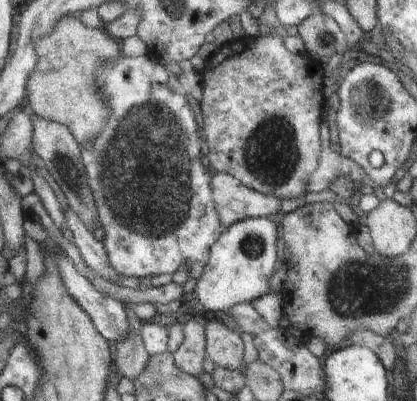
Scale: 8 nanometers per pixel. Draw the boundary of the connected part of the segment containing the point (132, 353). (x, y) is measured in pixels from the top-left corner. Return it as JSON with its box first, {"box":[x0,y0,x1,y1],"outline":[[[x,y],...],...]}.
{"box":[112,305,150,381],"outline":[[[124,305],[124,308],[129,320],[129,333],[116,345],[112,364],[116,379],[119,378],[118,376],[125,376],[133,381],[145,371],[150,356],[141,335],[142,320],[134,315],[130,307]]]}

